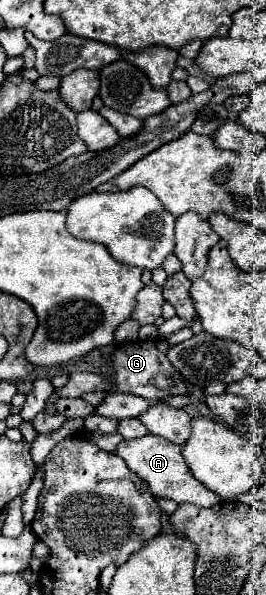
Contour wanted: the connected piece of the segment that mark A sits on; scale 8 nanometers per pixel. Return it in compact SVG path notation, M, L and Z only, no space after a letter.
M145 435L141 439L121 441L115 453L127 463L127 467L133 473L137 473L147 483L149 491L155 497L171 499L175 503L193 503L197 507L213 507L215 503L219 503L219 497L213 491L209 491L207 487L203 487L203 483L199 483L191 475L181 447L163 439L163 437L159 437L159 435Z

